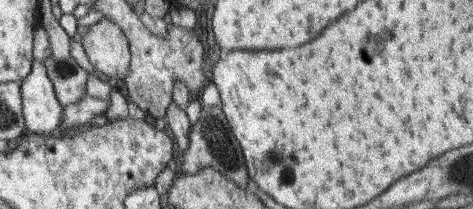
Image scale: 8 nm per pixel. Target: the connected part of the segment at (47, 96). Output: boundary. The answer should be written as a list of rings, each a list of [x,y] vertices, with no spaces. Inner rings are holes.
[[[34,61],[31,71],[20,83],[22,112],[27,133],[47,134],[56,130],[62,120],[63,107],[58,102],[43,63]]]

